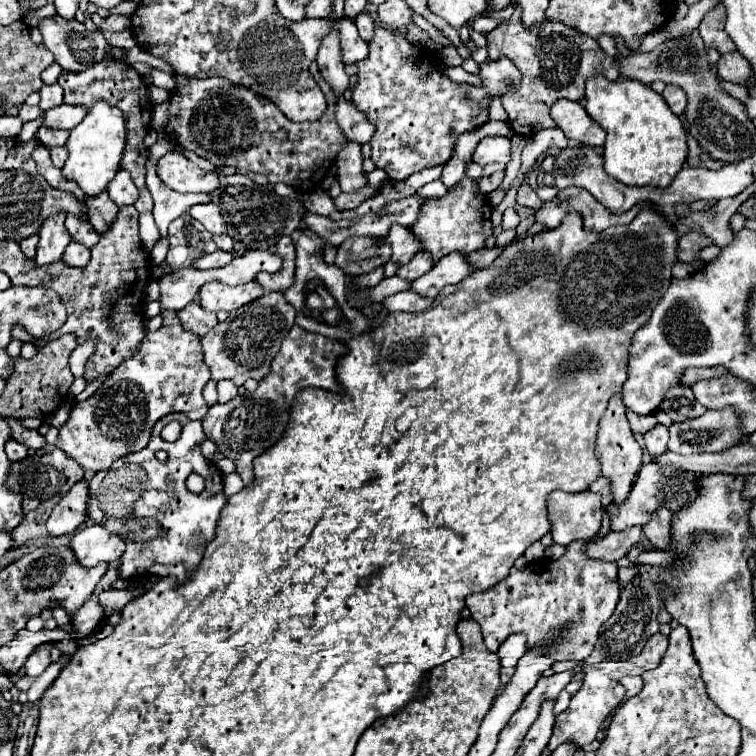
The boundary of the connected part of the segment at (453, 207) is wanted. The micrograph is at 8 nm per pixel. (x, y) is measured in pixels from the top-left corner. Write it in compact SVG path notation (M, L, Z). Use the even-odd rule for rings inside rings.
M465 176L461 182L451 186L443 198L429 198L421 206L419 218L413 224L413 232L423 242L423 250L431 252L435 262L451 252L461 252L467 256L483 248L485 240L493 234L491 210L493 208L489 200L477 190L477 180Z

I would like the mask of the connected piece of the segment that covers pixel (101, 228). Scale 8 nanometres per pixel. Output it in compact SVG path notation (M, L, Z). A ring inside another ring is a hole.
M103 190L97 196L87 198L87 208L89 208L89 222L93 224L93 228L99 234L105 234L105 230L109 230L111 222L117 216L117 204L107 196L107 190Z

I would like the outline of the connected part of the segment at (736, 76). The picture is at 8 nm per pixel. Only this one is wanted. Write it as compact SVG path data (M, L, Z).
M739 52L723 54L717 64L717 74L727 82L745 86L751 78L751 64Z

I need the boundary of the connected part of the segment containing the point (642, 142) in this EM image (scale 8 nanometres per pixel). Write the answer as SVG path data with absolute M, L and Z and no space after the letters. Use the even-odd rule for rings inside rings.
M589 78L587 80L587 94L583 100L583 106L587 114L607 132L605 140L605 172L613 176L615 180L629 184L629 186L657 186L667 188L669 182L677 176L677 172L683 168L687 160L687 132L679 120L679 116L671 114L671 108L667 102L663 102L663 96L653 92L649 86L635 82L635 80L619 80L619 82L607 82L605 78Z

